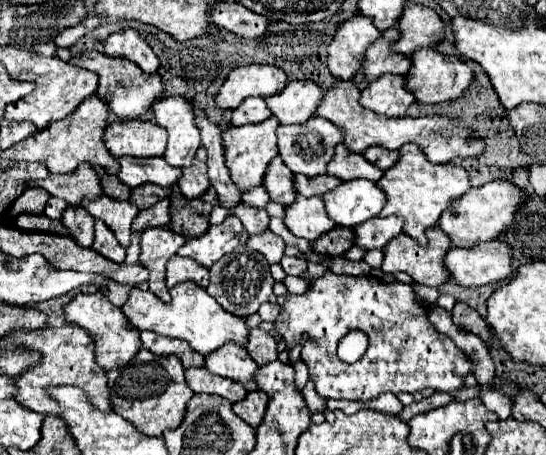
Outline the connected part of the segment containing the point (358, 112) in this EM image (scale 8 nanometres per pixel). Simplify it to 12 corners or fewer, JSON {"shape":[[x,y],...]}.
{"shape":[[355,82],[325,90],[319,116],[345,146],[399,150],[415,142],[435,164],[483,152],[449,116],[377,116]]}

